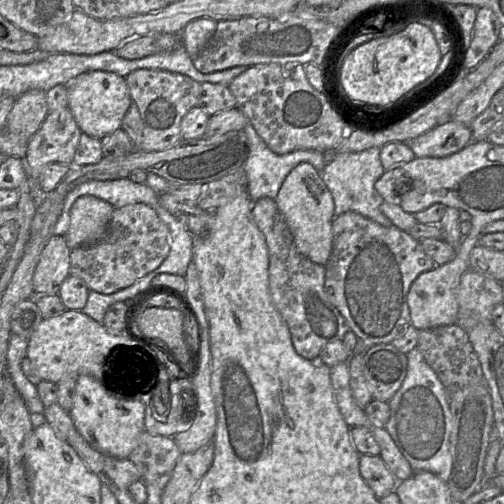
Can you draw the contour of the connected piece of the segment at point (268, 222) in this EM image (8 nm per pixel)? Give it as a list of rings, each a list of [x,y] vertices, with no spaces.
[[[263,197],[255,201],[253,203],[252,216],[257,227],[264,234],[268,248],[269,290],[273,304],[289,328],[295,351],[305,359],[318,359],[321,350],[327,343],[343,339],[344,335],[349,331],[345,318],[326,296],[324,290],[325,265],[312,262],[298,251],[291,232],[274,199]]]

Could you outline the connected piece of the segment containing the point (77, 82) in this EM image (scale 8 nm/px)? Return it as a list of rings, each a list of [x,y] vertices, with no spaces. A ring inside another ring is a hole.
[[[88,71],[78,75],[66,86],[68,107],[82,133],[101,139],[121,128],[124,115],[132,103],[124,77],[114,72]]]

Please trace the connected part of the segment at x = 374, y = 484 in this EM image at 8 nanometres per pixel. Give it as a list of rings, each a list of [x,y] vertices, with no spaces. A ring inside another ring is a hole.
[[[361,454],[359,456],[359,472],[378,499],[392,492],[398,484],[398,480],[379,455]]]

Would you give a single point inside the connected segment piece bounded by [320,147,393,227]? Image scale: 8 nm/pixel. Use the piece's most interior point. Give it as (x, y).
(350, 177)

